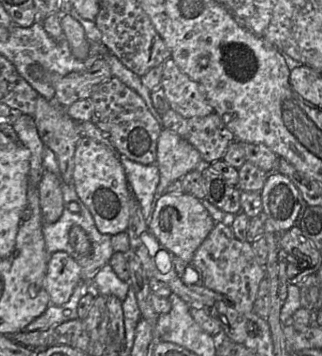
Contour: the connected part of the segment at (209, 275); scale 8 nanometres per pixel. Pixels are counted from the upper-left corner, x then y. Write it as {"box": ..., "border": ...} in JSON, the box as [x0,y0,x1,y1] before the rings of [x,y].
{"box":[191,222,265,312],"border":[[[217,222],[197,248],[191,263],[199,269],[204,286],[229,298],[237,311],[254,312],[254,302],[265,270],[256,259],[251,242],[237,239],[227,222]]]}

